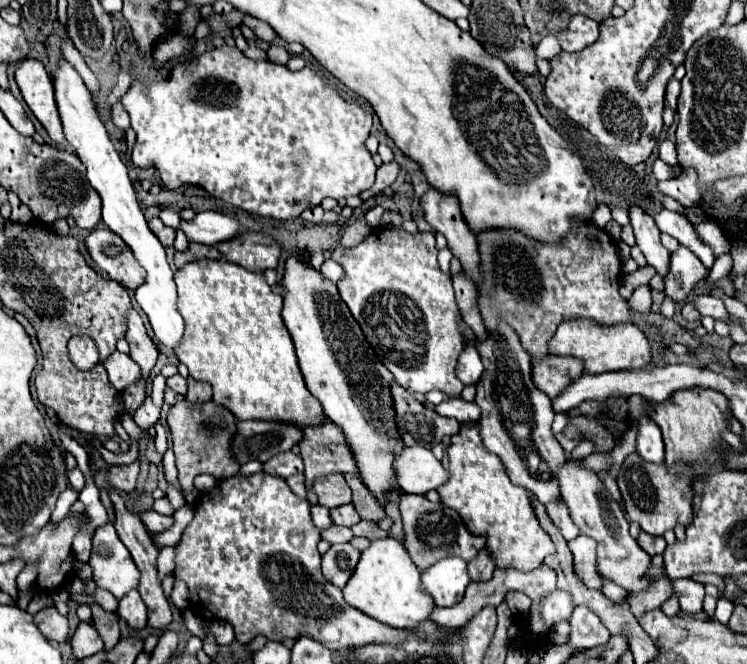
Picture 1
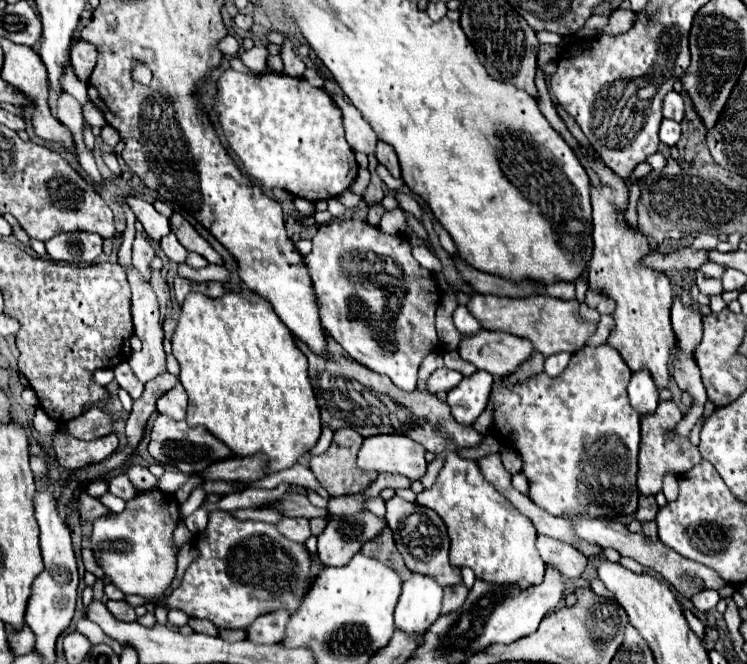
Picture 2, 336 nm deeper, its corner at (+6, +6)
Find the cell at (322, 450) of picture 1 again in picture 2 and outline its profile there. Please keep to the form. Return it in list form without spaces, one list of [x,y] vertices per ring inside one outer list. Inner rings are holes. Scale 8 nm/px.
[[[340,428],[340,430],[334,432],[334,440],[332,440],[330,448],[324,454],[320,454],[320,456],[312,456],[310,470],[314,472],[314,476],[318,478],[318,482],[328,490],[330,496],[354,496],[354,494],[362,494],[376,480],[376,476],[378,476],[376,472],[364,472],[364,470],[356,468],[356,454],[360,450],[362,440],[364,438],[354,428]]]

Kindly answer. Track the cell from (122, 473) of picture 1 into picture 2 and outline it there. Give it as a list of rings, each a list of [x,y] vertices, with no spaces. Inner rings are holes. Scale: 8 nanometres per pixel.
[[[116,474],[114,478],[110,478],[108,486],[110,486],[110,492],[122,500],[132,500],[132,496],[138,494],[138,490],[132,486],[126,474]]]

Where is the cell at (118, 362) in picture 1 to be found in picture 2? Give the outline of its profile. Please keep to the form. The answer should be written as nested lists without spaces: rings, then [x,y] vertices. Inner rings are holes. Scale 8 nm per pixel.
[[[90,408],[78,420],[74,418],[66,424],[60,424],[58,432],[60,430],[64,430],[80,440],[96,440],[100,436],[112,434],[112,422],[110,422],[110,414],[106,410]]]

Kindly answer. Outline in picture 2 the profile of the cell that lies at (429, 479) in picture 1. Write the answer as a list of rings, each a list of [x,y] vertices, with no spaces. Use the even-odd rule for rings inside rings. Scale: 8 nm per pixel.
[[[378,434],[364,438],[358,452],[358,468],[376,472],[398,472],[410,480],[420,480],[426,474],[424,446],[408,436]]]

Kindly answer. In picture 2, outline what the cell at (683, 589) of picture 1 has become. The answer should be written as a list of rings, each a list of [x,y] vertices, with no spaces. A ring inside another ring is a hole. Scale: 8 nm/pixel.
[[[702,590],[700,594],[692,596],[692,604],[694,604],[694,608],[696,608],[698,612],[708,612],[708,610],[712,610],[712,608],[718,604],[718,600],[720,600],[718,590]]]

